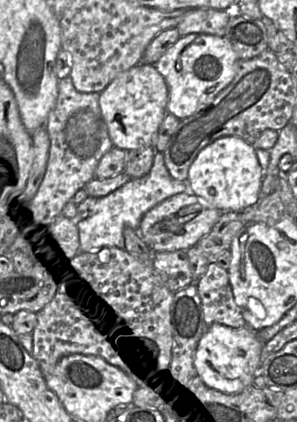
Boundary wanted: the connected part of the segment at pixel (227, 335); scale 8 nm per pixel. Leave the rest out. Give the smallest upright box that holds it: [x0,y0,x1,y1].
[193,323,264,395]

